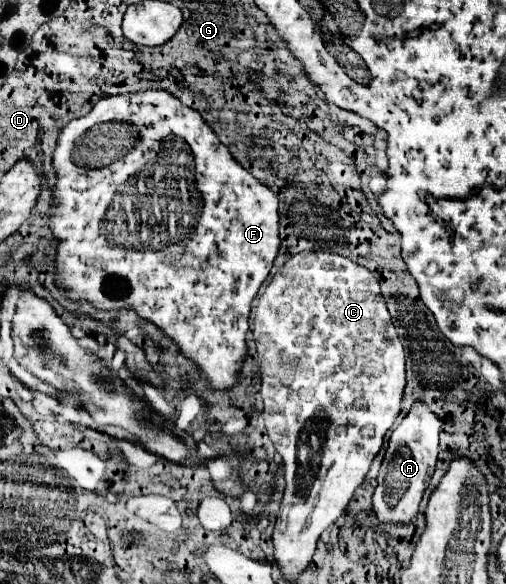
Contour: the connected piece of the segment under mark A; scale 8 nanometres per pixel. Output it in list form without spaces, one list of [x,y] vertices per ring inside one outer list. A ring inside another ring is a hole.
[[[415,401],[411,411],[403,417],[401,425],[391,433],[389,447],[385,451],[379,485],[373,493],[373,511],[385,523],[407,523],[417,515],[423,491],[433,477],[437,453],[439,453],[439,431],[443,419],[437,417],[427,403]]]

